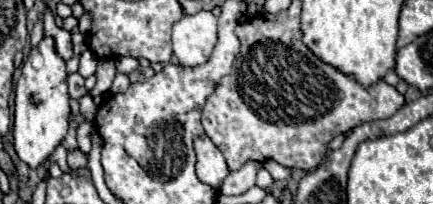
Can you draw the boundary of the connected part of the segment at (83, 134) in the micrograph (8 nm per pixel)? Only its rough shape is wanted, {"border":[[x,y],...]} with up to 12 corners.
{"border":[[94,124],[78,126],[78,148],[88,156],[92,150],[90,132]]}

